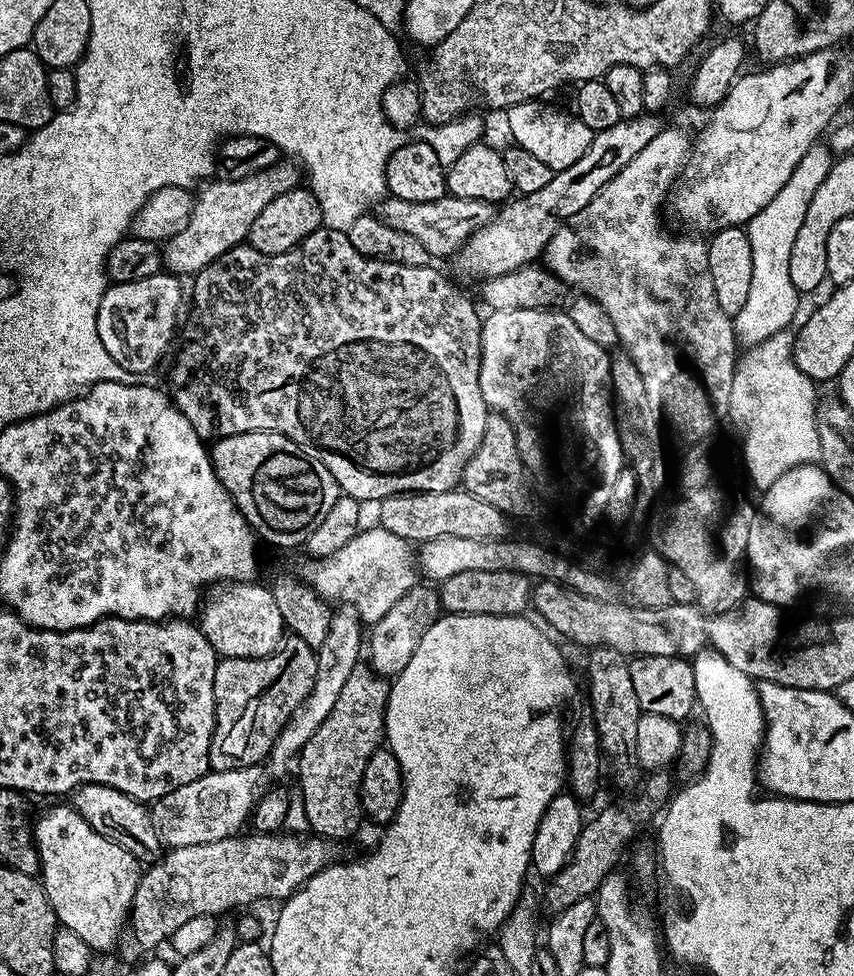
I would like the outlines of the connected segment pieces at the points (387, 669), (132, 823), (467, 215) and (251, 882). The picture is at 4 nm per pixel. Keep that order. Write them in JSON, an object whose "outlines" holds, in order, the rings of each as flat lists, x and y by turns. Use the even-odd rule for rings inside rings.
{"outlines":[[[417,586,407,592,386,614,382,614,380,621,371,625,366,636,366,660,377,675,385,678,394,678,404,669,406,662,414,654,418,642,422,642,422,634,430,630,430,626,441,615,440,594,435,587,423,588]],[[83,784,81,788,70,793,70,807,79,816,86,818,86,822,90,822,95,832,122,846,137,862,152,862,161,855,160,836,152,821,151,811,141,801,130,798,110,786]],[[391,194,379,201,378,219,386,222,386,226,394,226,394,230,402,230,402,234,410,234,418,238,422,246,426,246,429,257,455,257,456,251,468,241,480,228,491,223,494,217,493,205,481,200,467,200,457,196,444,195,434,202,406,202,406,198,398,198]],[[261,832,244,836,227,836,218,842,206,842,202,846,182,846,165,851,141,875,136,893,130,905,130,932,140,948,156,948,167,941,178,930,178,926,190,922,195,916,219,917,219,912,236,908,239,904,252,904,255,900,276,900,283,902,306,883,314,874,337,859,337,845,331,840,316,835,273,834]]]}

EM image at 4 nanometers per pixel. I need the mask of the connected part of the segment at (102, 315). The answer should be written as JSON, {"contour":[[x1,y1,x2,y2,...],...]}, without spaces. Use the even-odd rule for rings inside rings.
{"contour":[[162,270,156,276,138,278,138,282,122,282,105,288,96,315,98,338,117,369,148,372,159,362,180,312,179,283,175,275]]}

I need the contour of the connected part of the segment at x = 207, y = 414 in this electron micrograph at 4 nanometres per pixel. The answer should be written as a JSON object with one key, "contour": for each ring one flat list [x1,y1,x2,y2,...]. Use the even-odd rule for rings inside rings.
{"contour":[[323,226,315,228,298,246,294,246,282,254,262,254,258,250,254,250,251,244,247,242,234,246,230,250,226,250,226,254,222,254,217,260,210,262,210,266,206,266,202,271,196,273,191,281,191,284,193,283,192,320,188,320,184,324,184,333,180,336,180,349,176,352,176,361,172,364,172,373,168,376,166,391,172,403,186,418,186,422,190,422,190,426,194,426,194,430,200,435,201,440,208,442,213,438,232,436,235,432,277,432,294,442,298,442,298,446,302,446,316,459,320,460,322,466,326,466,326,470,330,470,330,474,334,474,343,495,361,502,367,502,367,500,379,502,385,500,387,496,393,496,399,492,441,492,457,487,464,479,466,462,470,460,474,450,478,450,478,446,482,442,482,434,486,430,486,422,490,415,490,405,484,401,482,386,480,385,480,328,482,316,481,313,476,313,476,308,472,305,472,300,466,293,459,292,438,269,432,267,431,263,422,266,406,266,398,262,375,260,369,256,363,256,358,254,358,250,354,250,354,246,350,246,350,238,347,232,339,232,333,228]]}

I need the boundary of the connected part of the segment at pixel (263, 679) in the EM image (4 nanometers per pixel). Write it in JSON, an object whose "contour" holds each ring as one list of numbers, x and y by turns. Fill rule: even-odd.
{"contour":[[291,634,285,635,280,647,269,656,221,659,214,670,216,725,210,742,209,769,225,772,267,761,278,734,306,694,310,694,315,673,314,649]]}

